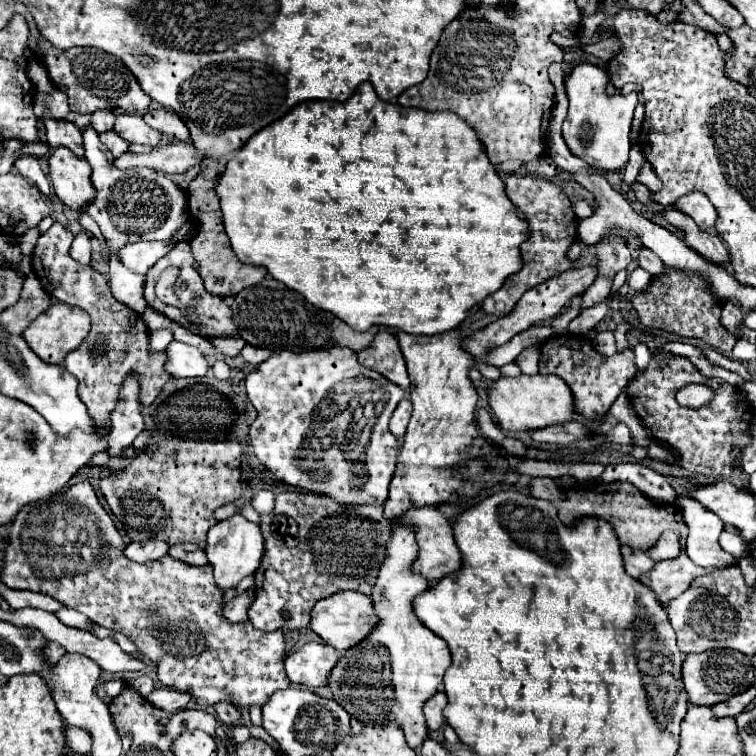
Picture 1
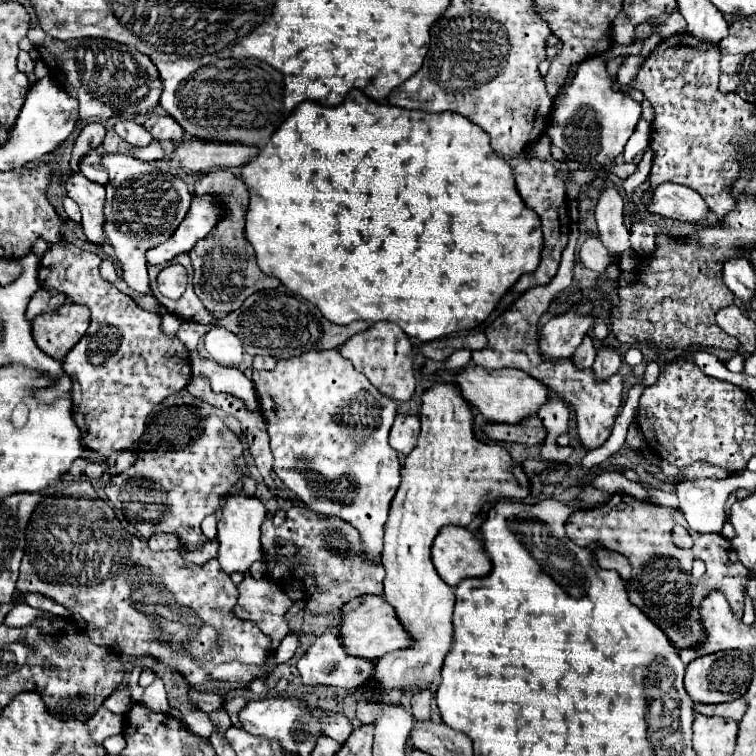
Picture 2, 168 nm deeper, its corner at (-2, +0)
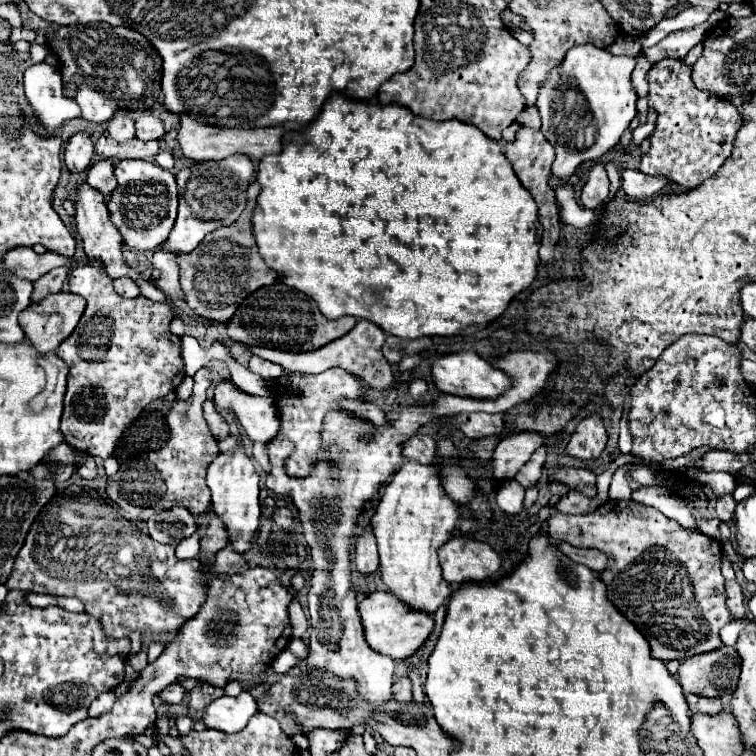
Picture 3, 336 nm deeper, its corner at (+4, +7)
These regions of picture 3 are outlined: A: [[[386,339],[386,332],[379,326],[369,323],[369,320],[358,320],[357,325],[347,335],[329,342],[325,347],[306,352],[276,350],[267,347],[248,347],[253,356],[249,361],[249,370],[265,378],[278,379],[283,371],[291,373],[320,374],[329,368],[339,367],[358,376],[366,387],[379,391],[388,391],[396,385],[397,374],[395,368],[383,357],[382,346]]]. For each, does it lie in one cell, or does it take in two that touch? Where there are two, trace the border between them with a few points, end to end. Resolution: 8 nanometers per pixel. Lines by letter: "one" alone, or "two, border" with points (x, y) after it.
A: two, border (253, 355), (273, 361), (284, 370)

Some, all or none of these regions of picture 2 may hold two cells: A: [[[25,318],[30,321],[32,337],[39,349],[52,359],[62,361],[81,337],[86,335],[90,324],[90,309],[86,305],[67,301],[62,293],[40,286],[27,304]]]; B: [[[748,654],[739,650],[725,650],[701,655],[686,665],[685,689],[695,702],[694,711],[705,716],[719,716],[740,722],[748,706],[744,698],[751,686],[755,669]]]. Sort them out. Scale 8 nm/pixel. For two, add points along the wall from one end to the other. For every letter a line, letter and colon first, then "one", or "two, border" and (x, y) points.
A: two, border (66, 301), (55, 310), (42, 312), (30, 321)
B: two, border (743, 697), (740, 696), (725, 702), (695, 704)

